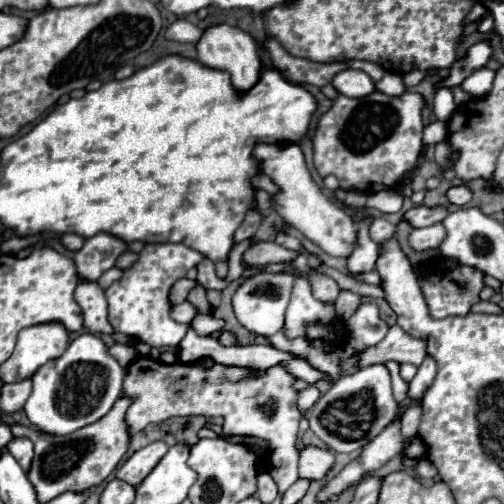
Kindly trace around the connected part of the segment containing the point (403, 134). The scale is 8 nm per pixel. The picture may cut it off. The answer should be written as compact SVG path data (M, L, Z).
M378 90L364 98L338 96L332 100L330 110L320 116L312 138L314 166L318 174L334 174L344 192L358 190L376 194L396 186L402 176L414 168L422 150L422 104L424 98L414 92L404 92L392 98Z

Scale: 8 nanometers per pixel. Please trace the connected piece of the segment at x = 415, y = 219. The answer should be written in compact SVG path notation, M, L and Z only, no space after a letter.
M416 206L412 210L408 210L404 214L404 218L414 226L414 228L424 228L424 226L432 226L442 222L448 216L448 210L444 206L436 206L436 208L428 208L428 206Z

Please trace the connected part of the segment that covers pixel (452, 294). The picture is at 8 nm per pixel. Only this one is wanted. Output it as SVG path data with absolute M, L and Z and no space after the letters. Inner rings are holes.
M460 262L454 268L436 266L426 276L420 278L420 284L422 284L422 296L424 296L426 304L428 304L428 310L430 310L432 318L466 316L470 312L470 308L476 302L480 302L478 294L484 288L484 272L480 272L480 268L464 266Z

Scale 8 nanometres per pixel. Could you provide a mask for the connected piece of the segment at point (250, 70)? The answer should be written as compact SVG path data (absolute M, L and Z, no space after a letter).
M218 24L204 32L204 36L196 44L196 48L198 48L198 62L206 68L228 72L232 86L236 88L238 94L244 94L244 92L248 92L248 88L254 88L258 84L260 72L262 72L262 62L258 56L256 42L248 32L242 32L240 28L234 28L228 24Z

